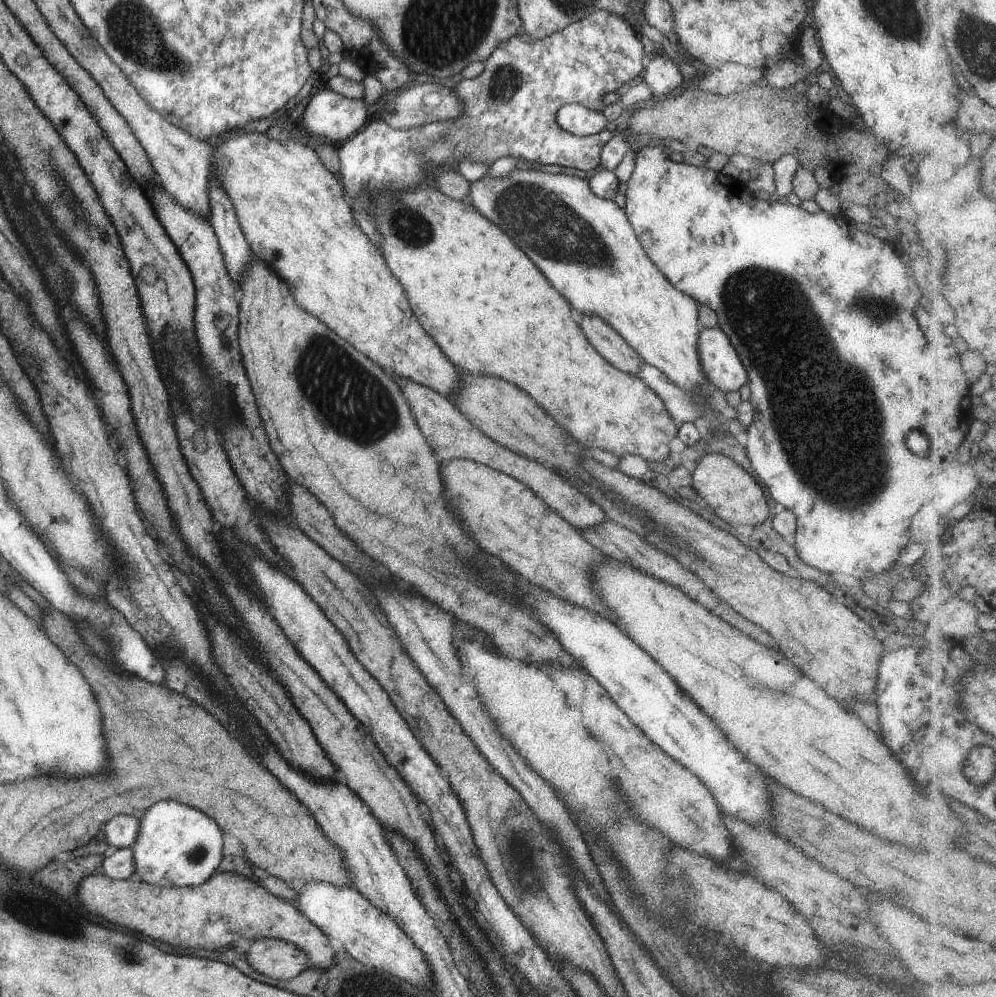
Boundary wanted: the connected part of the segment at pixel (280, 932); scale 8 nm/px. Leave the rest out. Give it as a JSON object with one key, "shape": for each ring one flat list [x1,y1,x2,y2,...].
{"shape":[[216,872,194,888,162,888,132,879,114,880,97,873,82,878,76,894,94,914,172,946,216,950,240,938,250,941,282,939,304,950,312,967,326,970,334,964,336,952,330,946,328,936,312,924,306,914,302,914,294,903,272,895,264,886,260,888,256,881,252,882,240,873]]}

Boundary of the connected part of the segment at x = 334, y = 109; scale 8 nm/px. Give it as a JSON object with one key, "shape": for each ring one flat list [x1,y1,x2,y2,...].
{"shape":[[326,88,311,98,302,123,311,139,338,144,358,132,366,118,368,107,362,99,349,99]]}

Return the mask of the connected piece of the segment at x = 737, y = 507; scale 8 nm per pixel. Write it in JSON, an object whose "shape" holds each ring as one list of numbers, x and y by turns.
{"shape":[[706,454,697,462,697,467,691,475,691,487,712,508,718,518,730,525,752,524,764,522,770,514,764,492,740,464,724,454]]}

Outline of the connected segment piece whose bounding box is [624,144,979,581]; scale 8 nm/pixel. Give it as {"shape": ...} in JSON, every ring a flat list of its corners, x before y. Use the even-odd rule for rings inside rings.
{"shape":[[651,144,635,153,635,168,627,181,626,206,624,206,630,224,634,227,642,248,656,268,678,290,714,310,719,318,719,327,730,339,746,368,749,385,752,388,752,404,758,406,760,410,760,412,754,412,754,422,747,428,748,438,745,447,748,458,754,472,768,486,768,492,772,494,772,498,783,504,786,509,792,510,797,516,797,527,791,540,798,550,798,556,802,558,802,562,822,572,846,574,861,581,870,580,876,574,882,574,886,570,898,569,895,564,896,558,912,542,910,534,912,516,921,506,930,502,934,503,934,498,926,498,928,476,934,476,934,472,940,472,942,476,942,472,948,470,956,462,960,448,964,440,970,436,972,425,979,416,976,407,972,404,974,396,972,384,964,368,956,368,952,372,948,370,926,372,926,370,920,370,918,366,920,356,926,348,926,336,919,327,915,310,921,303,933,301,930,280,923,268,913,265,908,257,896,256,890,243,882,242,844,215,836,216,823,210,818,213,809,213,785,199,781,202,758,199,746,184,734,177,706,167,698,168,685,162,675,162,670,159,671,150,663,144,658,146],[918,428,928,438,928,444,934,446,934,456,918,456,906,448,904,444,906,434]]}

